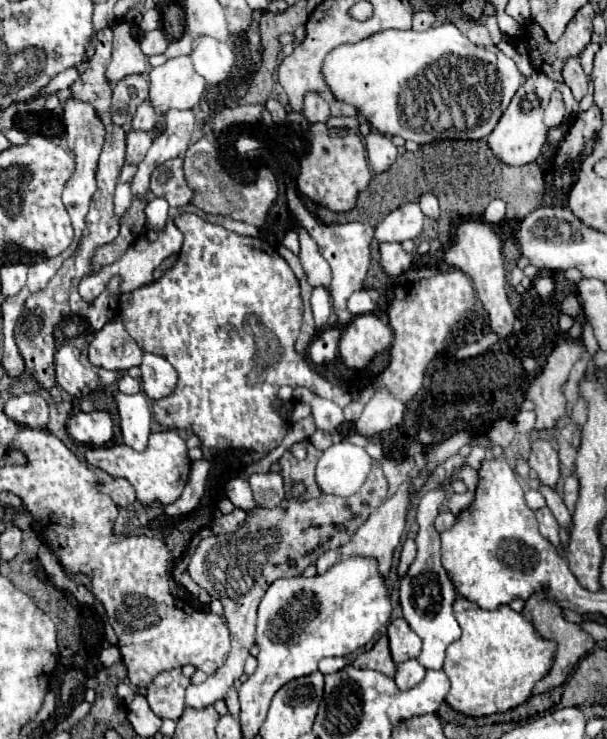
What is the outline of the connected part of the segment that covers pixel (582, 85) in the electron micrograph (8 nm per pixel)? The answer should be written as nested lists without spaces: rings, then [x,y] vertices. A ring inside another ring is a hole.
[[[573,56],[563,66],[563,82],[571,88],[575,100],[579,102],[587,94],[587,76],[579,64],[579,58]]]

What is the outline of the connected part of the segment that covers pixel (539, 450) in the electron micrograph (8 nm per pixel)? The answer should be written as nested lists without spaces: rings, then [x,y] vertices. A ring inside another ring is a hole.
[[[537,440],[533,444],[529,466],[539,474],[539,480],[543,486],[549,486],[555,490],[555,486],[559,484],[559,458],[555,448],[549,442]]]

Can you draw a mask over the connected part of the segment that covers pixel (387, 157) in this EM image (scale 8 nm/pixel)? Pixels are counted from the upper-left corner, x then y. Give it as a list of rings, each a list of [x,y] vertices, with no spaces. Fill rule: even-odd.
[[[371,130],[365,136],[367,146],[367,160],[375,172],[385,172],[397,158],[397,148],[391,142],[391,136],[381,134],[377,130]]]

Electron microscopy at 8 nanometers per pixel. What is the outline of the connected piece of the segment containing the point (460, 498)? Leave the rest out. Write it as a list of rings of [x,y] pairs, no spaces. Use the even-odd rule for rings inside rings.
[[[465,492],[465,494],[453,494],[451,498],[449,498],[449,510],[453,512],[453,514],[459,514],[461,510],[465,510],[471,502],[473,502],[473,492]]]

